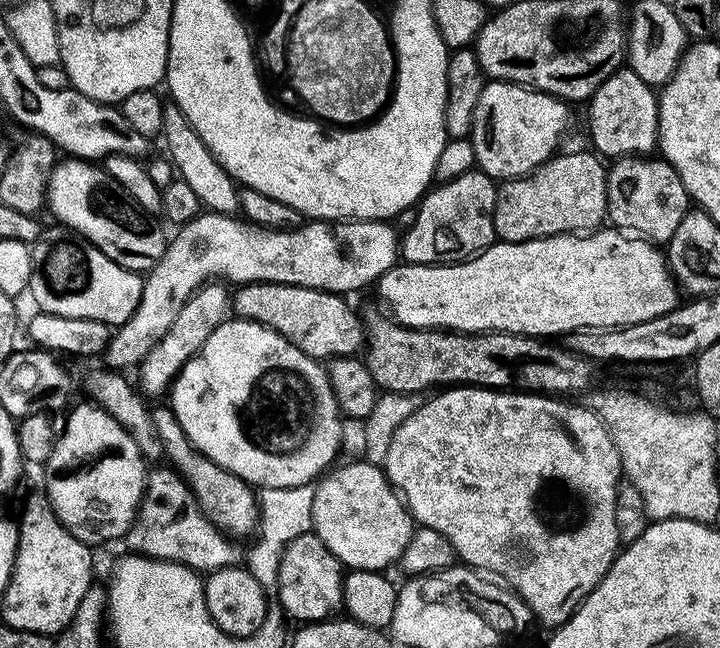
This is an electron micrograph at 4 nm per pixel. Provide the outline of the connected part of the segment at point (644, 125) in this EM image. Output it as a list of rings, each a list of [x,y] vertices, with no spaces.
[[[627,66],[611,72],[586,101],[588,132],[592,135],[591,147],[601,157],[648,156],[657,151],[660,139],[656,133],[656,102],[658,96],[653,85],[642,82],[638,74]]]

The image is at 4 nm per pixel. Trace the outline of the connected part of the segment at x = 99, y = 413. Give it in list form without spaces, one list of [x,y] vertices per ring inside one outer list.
[[[91,402],[83,403],[62,424],[62,431],[46,465],[48,473],[44,476],[43,491],[52,501],[54,514],[58,514],[64,529],[84,544],[97,546],[103,540],[127,537],[130,526],[136,521],[140,499],[144,497],[146,461],[132,435],[105,408],[99,408]]]

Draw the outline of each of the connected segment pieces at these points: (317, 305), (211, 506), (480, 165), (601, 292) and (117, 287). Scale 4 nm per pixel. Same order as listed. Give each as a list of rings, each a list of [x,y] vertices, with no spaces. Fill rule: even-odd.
[[[255,280],[253,284],[239,285],[231,293],[230,308],[241,320],[256,320],[273,328],[302,354],[324,362],[333,356],[351,356],[362,348],[362,320],[348,309],[343,295],[323,292],[317,288],[296,288],[293,284],[267,284]]]
[[[153,407],[152,421],[160,435],[160,444],[164,447],[167,459],[172,459],[171,467],[179,473],[181,479],[191,489],[196,503],[200,505],[209,522],[215,524],[229,537],[248,535],[251,537],[257,531],[257,524],[260,523],[260,506],[253,485],[247,484],[234,473],[227,472],[225,468],[215,464],[210,457],[200,455],[200,451],[193,446],[190,438],[186,438],[182,426],[167,407]]]
[[[502,80],[485,83],[482,94],[478,94],[478,106],[474,106],[474,118],[470,141],[476,155],[475,167],[491,176],[497,182],[514,180],[517,176],[527,176],[540,165],[557,155],[556,148],[565,139],[564,131],[568,128],[569,105],[557,96],[538,92],[535,88],[524,88],[520,84],[505,84]]]
[[[612,226],[587,234],[527,240],[515,246],[493,242],[483,252],[459,264],[400,262],[380,277],[379,288],[389,308],[387,311],[397,324],[469,334],[513,332],[515,336],[556,338],[579,328],[623,328],[626,324],[646,322],[678,306],[678,285],[668,269],[665,253],[657,245],[643,238],[633,238]]]
[[[45,227],[40,237],[32,243],[32,269],[27,295],[39,311],[62,318],[90,318],[109,326],[125,324],[138,310],[142,298],[144,276],[129,268],[118,266],[98,246],[72,228]]]

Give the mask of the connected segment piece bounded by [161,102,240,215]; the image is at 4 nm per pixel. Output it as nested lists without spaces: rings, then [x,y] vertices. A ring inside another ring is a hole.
[[[167,103],[163,112],[163,128],[161,135],[166,138],[168,154],[173,169],[179,179],[188,184],[190,190],[196,194],[201,205],[209,211],[224,215],[235,215],[239,211],[239,189],[232,177],[213,158],[212,152],[199,138],[197,132],[189,124],[179,107]]]

